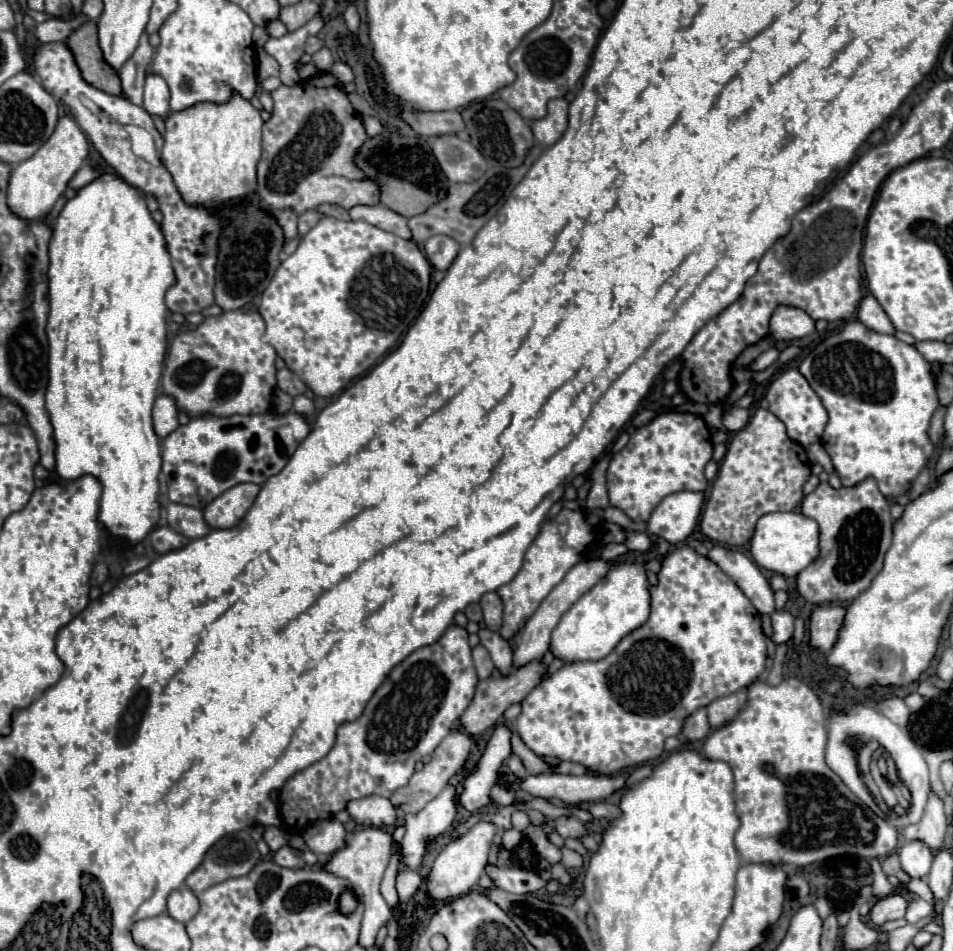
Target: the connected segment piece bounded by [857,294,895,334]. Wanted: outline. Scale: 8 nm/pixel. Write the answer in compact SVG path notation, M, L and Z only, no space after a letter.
M867 294L861 304L859 304L859 310L857 310L857 318L873 332L879 332L879 334L893 334L895 328L889 320L889 316L885 314L885 310L881 308L881 304L875 300L875 296Z

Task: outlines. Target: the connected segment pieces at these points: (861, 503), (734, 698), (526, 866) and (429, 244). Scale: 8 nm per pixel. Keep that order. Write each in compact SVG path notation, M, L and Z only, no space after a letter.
M867 478L853 488L835 490L827 482L819 484L815 492L801 502L801 512L819 524L821 538L819 558L797 576L799 594L811 604L849 602L865 592L873 578L881 572L885 552L893 538L893 518L887 498L879 492L877 482Z
M745 688L739 690L739 692L735 692L735 694L731 694L731 696L713 700L713 702L707 706L707 718L709 718L711 728L723 726L723 724L727 724L729 720L733 720L735 714L741 710L743 704L745 704Z
M523 838L519 842L519 846L511 852L511 868L523 868L523 870L531 870L539 864L537 852L531 844L529 838Z
M437 234L425 242L425 254L427 254L429 262L437 270L443 270L443 272L453 264L459 250L461 250L461 244L445 234Z

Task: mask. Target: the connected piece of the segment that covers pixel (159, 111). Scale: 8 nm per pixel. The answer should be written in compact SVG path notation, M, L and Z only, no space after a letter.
M149 74L147 80L145 80L143 108L145 108L147 114L159 116L163 120L169 114L169 88L167 88L165 80L157 74Z

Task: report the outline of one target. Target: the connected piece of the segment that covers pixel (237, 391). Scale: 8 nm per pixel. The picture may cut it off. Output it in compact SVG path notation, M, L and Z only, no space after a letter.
M233 310L207 316L195 330L181 332L171 342L161 376L163 392L173 396L177 408L191 416L269 412L277 384L277 352L271 344L263 342L263 334L265 320L257 310Z

